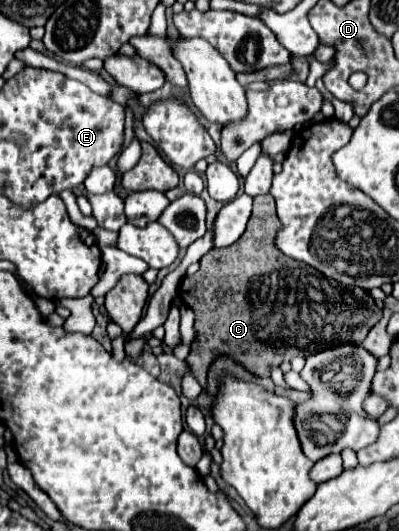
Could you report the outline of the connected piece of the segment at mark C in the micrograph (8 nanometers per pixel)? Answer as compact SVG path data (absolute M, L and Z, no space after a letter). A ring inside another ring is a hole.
M271 195L255 197L253 213L241 239L225 249L211 249L201 259L201 269L197 271L197 275L181 279L179 297L193 309L195 329L199 333L197 341L191 345L187 367L203 387L207 385L207 369L221 355L235 359L239 365L243 365L257 377L269 377L271 367L281 365L283 361L291 361L291 357L295 355L309 357L315 351L329 349L345 341L361 343L367 337L369 329L381 319L381 309L375 307L373 297L363 289L345 287L333 279L327 279L325 275L317 273L305 263L293 261L285 257L281 251L277 251L273 241L279 227L281 223L275 213L273 197Z

